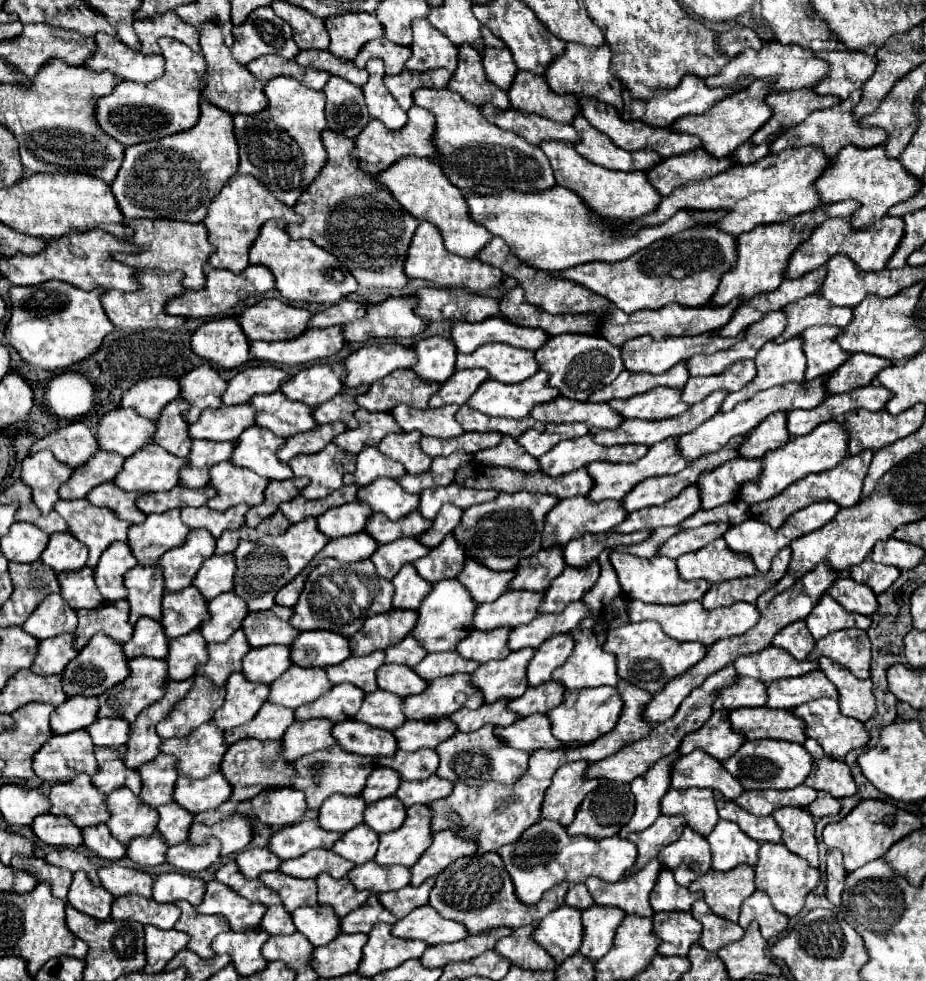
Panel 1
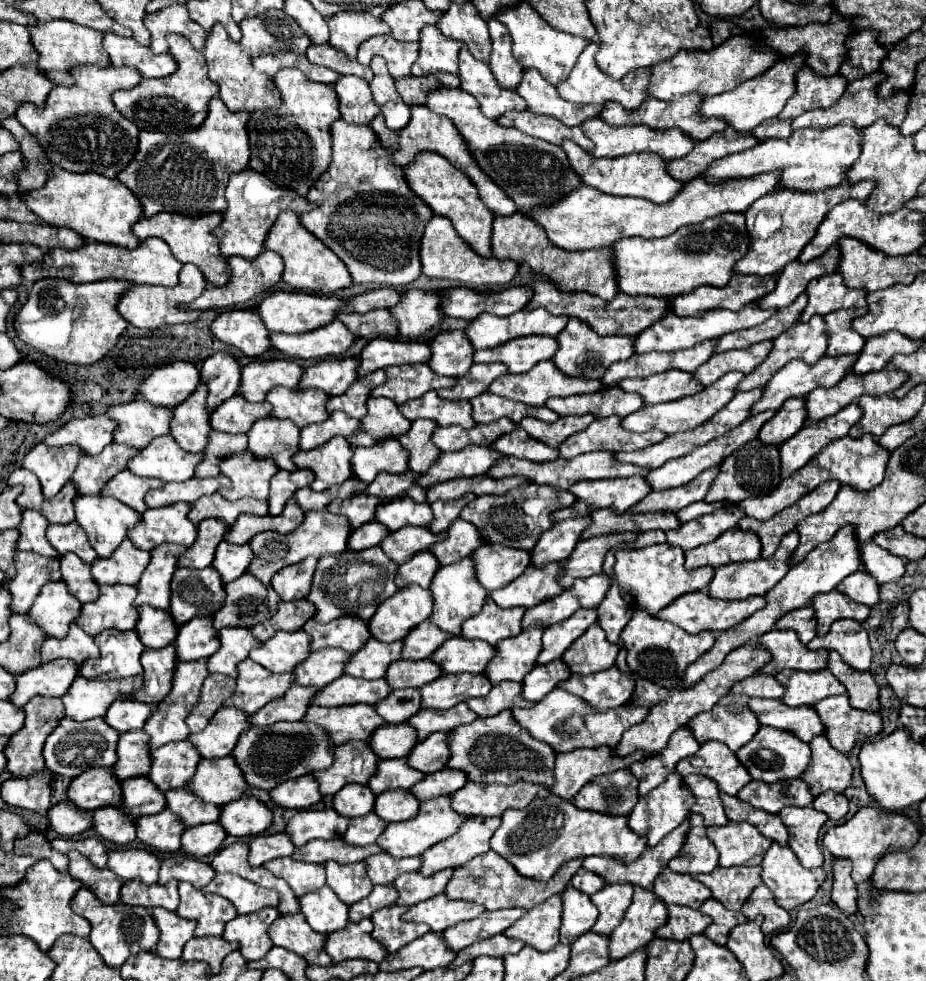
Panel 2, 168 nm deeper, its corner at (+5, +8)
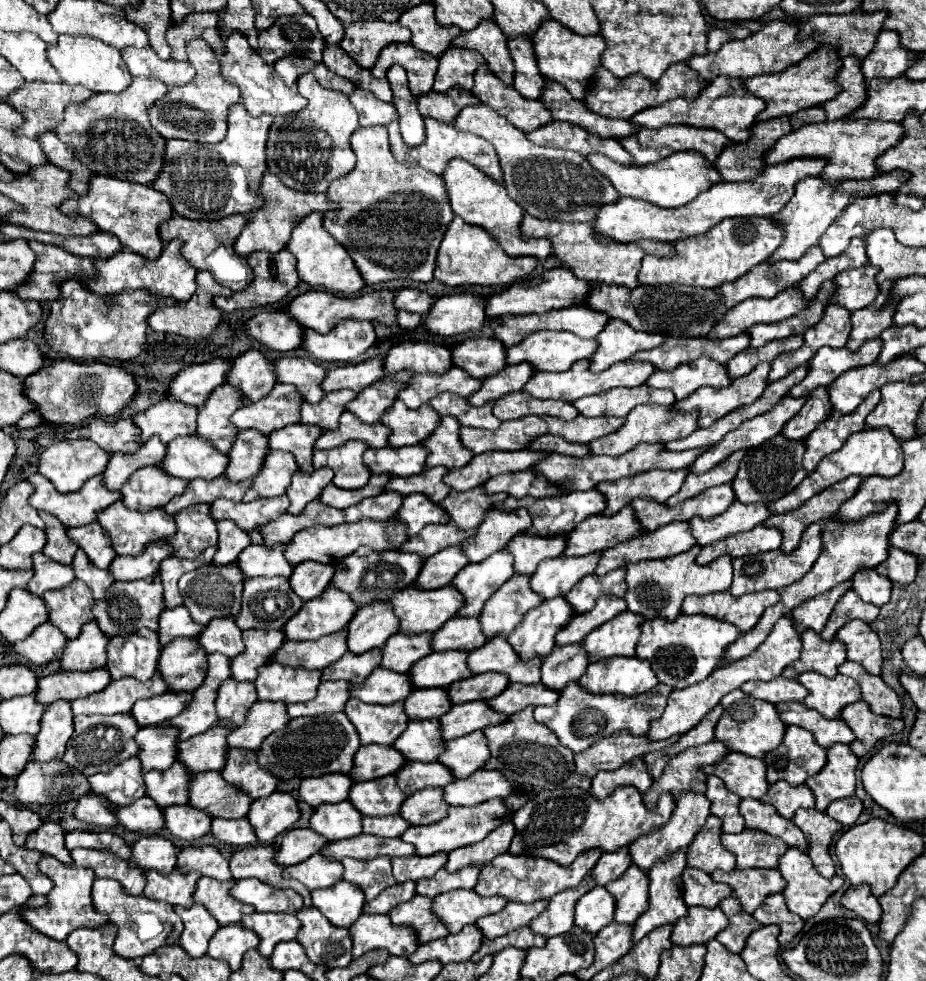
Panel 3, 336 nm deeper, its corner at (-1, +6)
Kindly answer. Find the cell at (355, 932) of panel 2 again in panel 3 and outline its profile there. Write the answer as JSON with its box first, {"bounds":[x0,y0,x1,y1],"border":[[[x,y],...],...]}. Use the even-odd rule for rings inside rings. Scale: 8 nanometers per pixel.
{"bounds":[348,914,418,960],"border":[[[362,914],[348,932],[352,938],[354,960],[370,950],[386,950],[390,956],[408,956],[418,946],[414,930],[392,926],[388,916]]]}

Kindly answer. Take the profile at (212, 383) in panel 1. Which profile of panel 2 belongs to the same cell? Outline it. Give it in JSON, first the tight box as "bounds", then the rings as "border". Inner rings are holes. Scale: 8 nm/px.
{"bounds":[200,352,242,410],"border":[[[218,352],[202,362],[200,374],[202,382],[208,386],[208,408],[214,410],[238,392],[242,366],[232,354]]]}

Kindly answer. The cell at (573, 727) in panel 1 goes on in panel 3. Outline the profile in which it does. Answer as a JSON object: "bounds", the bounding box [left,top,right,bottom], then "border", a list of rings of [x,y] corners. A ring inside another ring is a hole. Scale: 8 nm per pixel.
{"bounds":[578,656,658,696],"border":[[[632,656],[610,658],[608,662],[590,664],[578,684],[592,694],[638,696],[642,692],[652,690],[658,680],[646,660]]]}

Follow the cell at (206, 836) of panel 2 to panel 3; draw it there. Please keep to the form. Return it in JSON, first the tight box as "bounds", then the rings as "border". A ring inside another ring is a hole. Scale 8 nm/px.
{"bounds":[210,818,258,846],"border":[[[214,818],[210,834],[226,846],[248,846],[248,844],[258,842],[254,836],[254,830],[246,818],[240,818],[240,820]]]}

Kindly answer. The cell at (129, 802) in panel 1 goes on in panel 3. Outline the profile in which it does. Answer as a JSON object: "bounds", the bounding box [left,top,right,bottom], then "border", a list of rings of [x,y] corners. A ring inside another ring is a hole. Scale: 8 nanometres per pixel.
{"bounds":[144,762,190,808],"border":[[[174,762],[164,772],[160,770],[146,772],[144,782],[146,782],[146,796],[150,796],[160,808],[188,804],[190,774],[178,762]]]}

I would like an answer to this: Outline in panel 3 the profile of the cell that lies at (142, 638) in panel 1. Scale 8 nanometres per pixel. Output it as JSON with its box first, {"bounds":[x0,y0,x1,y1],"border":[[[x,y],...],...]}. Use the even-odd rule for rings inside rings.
{"bounds":[158,606,204,646],"border":[[[180,606],[180,608],[166,608],[162,614],[160,614],[160,622],[158,622],[158,636],[160,636],[160,644],[166,646],[168,642],[172,642],[174,638],[196,638],[204,626],[196,624],[190,614],[188,614],[188,608],[186,606]]]}

